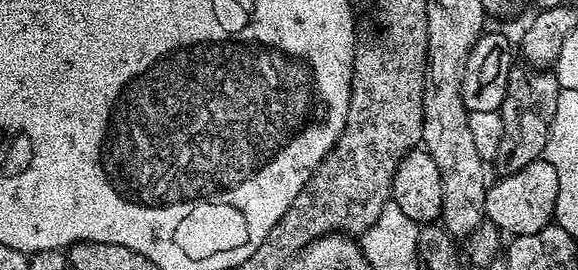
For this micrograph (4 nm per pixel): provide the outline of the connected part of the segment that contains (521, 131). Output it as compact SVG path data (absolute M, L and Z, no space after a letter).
M524 64L519 65L515 65L510 69L508 90L505 91L504 102L499 108L501 122L504 124L504 133L496 152L494 166L498 168L498 174L502 176L519 172L524 166L530 165L534 160L541 159L545 155L548 130L551 128L552 118L555 117L556 102L559 101L561 92L553 71L535 69Z

